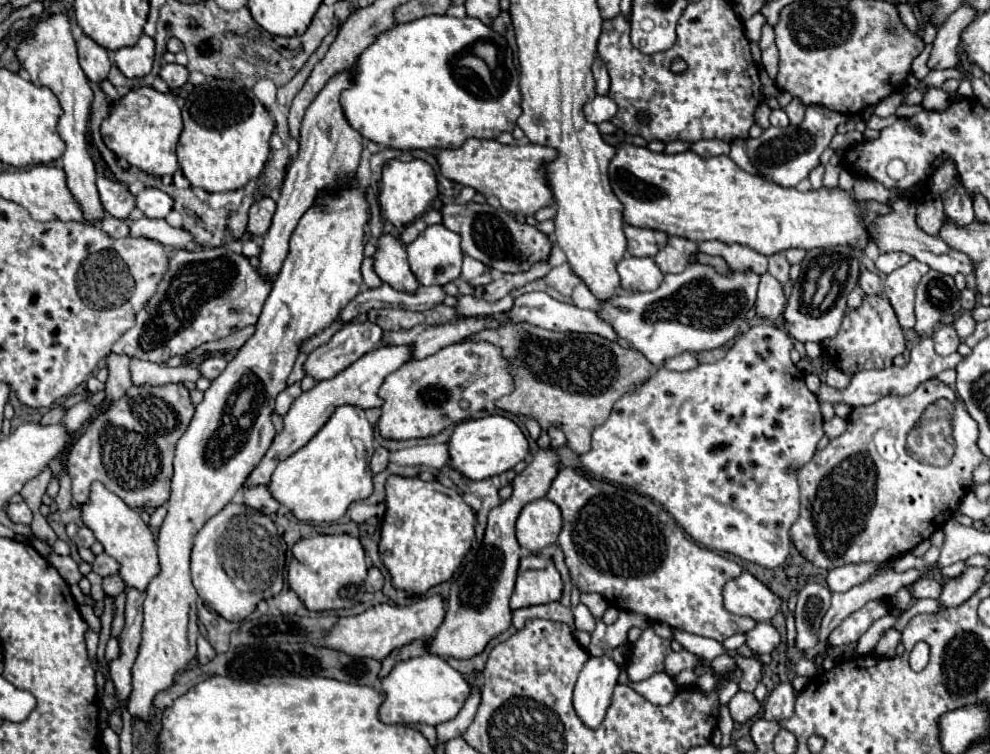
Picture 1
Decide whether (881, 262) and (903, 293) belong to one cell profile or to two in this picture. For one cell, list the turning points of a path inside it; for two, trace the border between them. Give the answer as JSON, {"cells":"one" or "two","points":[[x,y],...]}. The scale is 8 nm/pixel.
{"cells":"two","points":[[883,276],[891,274],[893,270],[897,270],[897,268],[901,268],[901,266],[908,264],[912,259]]}

